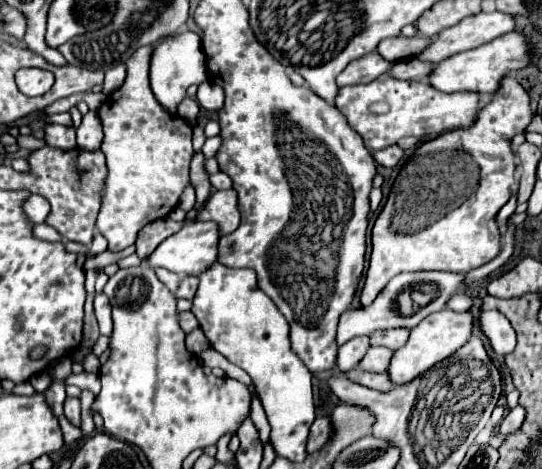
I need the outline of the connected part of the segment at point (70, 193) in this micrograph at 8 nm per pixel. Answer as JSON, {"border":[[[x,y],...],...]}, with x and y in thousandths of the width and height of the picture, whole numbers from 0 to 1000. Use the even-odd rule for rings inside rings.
{"border":[[[98,313],[65,320],[52,337],[54,365],[42,369],[42,394],[35,403],[54,403],[72,412],[94,433],[94,454],[83,475],[101,484],[116,510],[142,518],[168,518],[172,484],[186,437],[186,394],[194,382],[194,335],[186,322],[113,322]]]}

